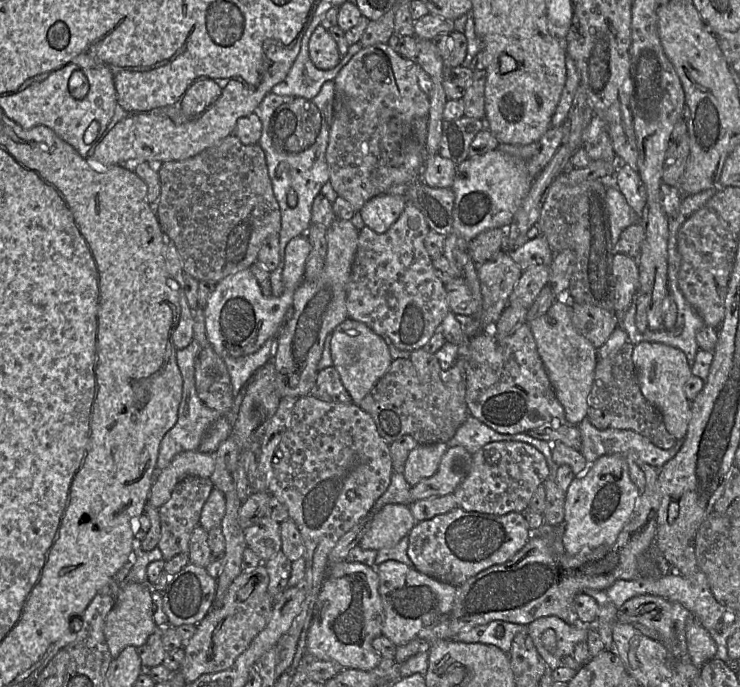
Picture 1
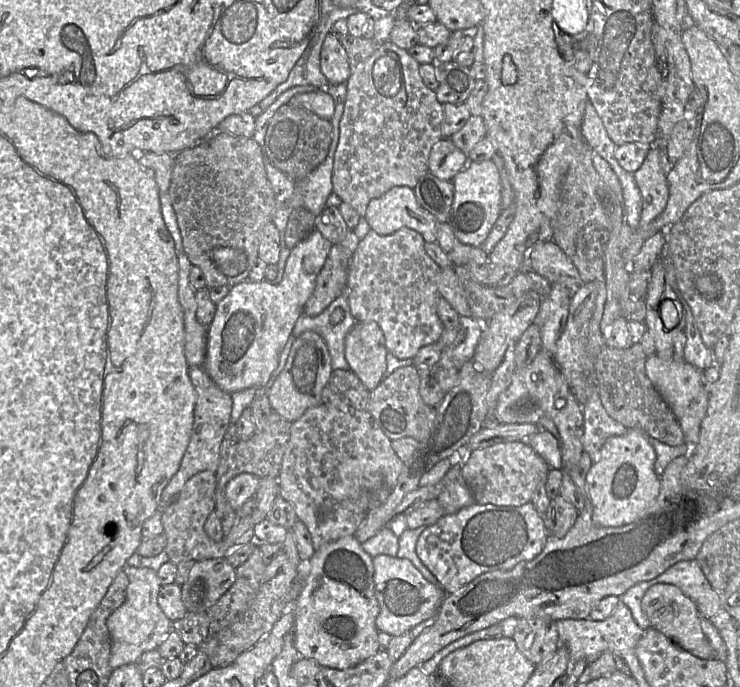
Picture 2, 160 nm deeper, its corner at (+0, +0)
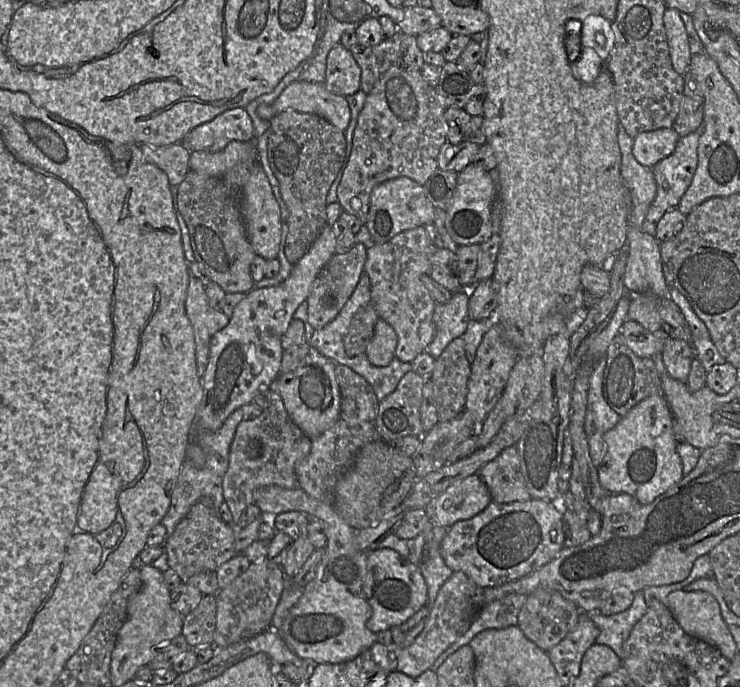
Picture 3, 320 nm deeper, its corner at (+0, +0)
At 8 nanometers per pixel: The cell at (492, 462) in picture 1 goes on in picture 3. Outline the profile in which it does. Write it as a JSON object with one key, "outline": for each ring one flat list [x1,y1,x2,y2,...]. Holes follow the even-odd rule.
{"outline":[[516,444,484,464,478,475,488,487,493,502,512,503,531,498,520,470]]}

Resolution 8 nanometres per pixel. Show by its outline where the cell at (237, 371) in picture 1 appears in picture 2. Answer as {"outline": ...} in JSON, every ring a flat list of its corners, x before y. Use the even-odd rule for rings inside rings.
{"outline":[[189,366,189,377,196,392,194,422,180,467,162,491,161,507,164,506,164,508,175,501,176,495,195,474,206,470,216,473,220,461,222,441,230,423,238,421,242,412,251,406,257,394,257,388,248,388,231,394,222,391,206,373,204,367]]}

